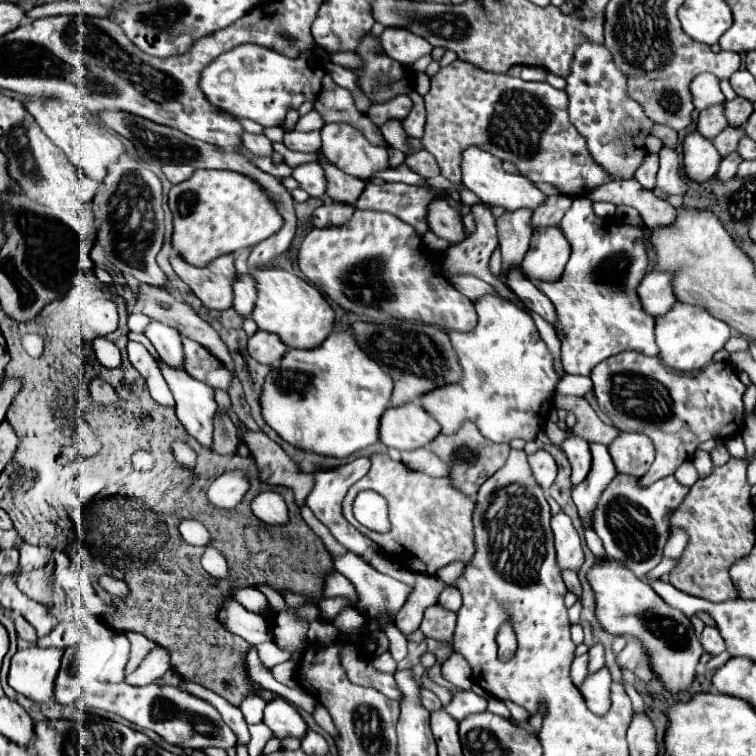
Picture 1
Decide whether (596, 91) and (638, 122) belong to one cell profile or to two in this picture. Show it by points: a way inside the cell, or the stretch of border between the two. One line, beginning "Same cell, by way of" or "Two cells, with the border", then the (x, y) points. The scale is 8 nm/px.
Same cell, by way of (614, 134)

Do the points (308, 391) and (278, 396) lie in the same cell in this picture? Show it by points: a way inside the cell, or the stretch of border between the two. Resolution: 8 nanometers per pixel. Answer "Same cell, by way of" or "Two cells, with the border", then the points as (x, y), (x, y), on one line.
Same cell, by way of (305, 405)

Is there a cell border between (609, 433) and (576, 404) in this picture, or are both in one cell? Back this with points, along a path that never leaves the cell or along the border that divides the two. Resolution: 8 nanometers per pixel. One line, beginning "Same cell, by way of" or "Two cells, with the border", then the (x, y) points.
Same cell, by way of (593, 419)

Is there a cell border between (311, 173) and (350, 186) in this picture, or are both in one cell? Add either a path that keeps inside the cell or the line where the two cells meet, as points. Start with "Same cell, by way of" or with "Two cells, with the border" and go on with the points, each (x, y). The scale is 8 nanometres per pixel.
Two cells, with the border (318, 161), (323, 165), (324, 175), (326, 175), (326, 194)

